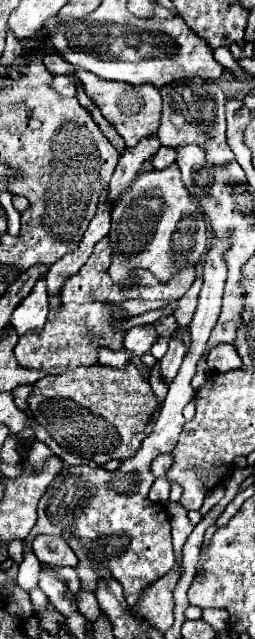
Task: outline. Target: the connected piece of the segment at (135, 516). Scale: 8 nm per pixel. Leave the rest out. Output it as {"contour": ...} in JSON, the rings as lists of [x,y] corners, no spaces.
{"contour":[[[213,239],[213,245],[209,253],[205,255],[205,267],[203,267],[203,287],[197,299],[195,315],[189,323],[191,333],[191,345],[189,353],[183,359],[183,365],[179,373],[175,375],[175,381],[169,383],[169,393],[161,405],[159,419],[155,423],[155,431],[143,441],[135,457],[129,461],[123,461],[117,471],[107,471],[103,467],[93,465],[65,465],[63,473],[51,481],[47,487],[47,493],[39,501],[37,509],[37,523],[31,531],[31,535],[25,539],[25,557],[19,565],[17,573],[17,585],[25,591],[31,591],[39,583],[41,563],[31,551],[31,541],[39,533],[47,535],[63,535],[67,543],[73,543],[73,551],[79,559],[79,565],[75,567],[75,573],[81,579],[83,591],[95,591],[97,589],[97,571],[107,569],[117,577],[117,581],[125,589],[125,601],[133,607],[141,595],[141,591],[153,583],[155,579],[163,577],[171,571],[175,563],[173,545],[171,545],[171,525],[169,515],[163,505],[151,503],[147,493],[153,485],[153,477],[149,473],[151,461],[161,455],[169,453],[183,429],[183,407],[195,397],[195,389],[191,387],[191,379],[195,377],[197,363],[203,359],[203,353],[207,349],[207,341],[211,337],[211,329],[219,317],[221,311],[221,295],[223,285],[227,279],[227,265],[223,261],[223,253],[227,251],[227,241]]]}

